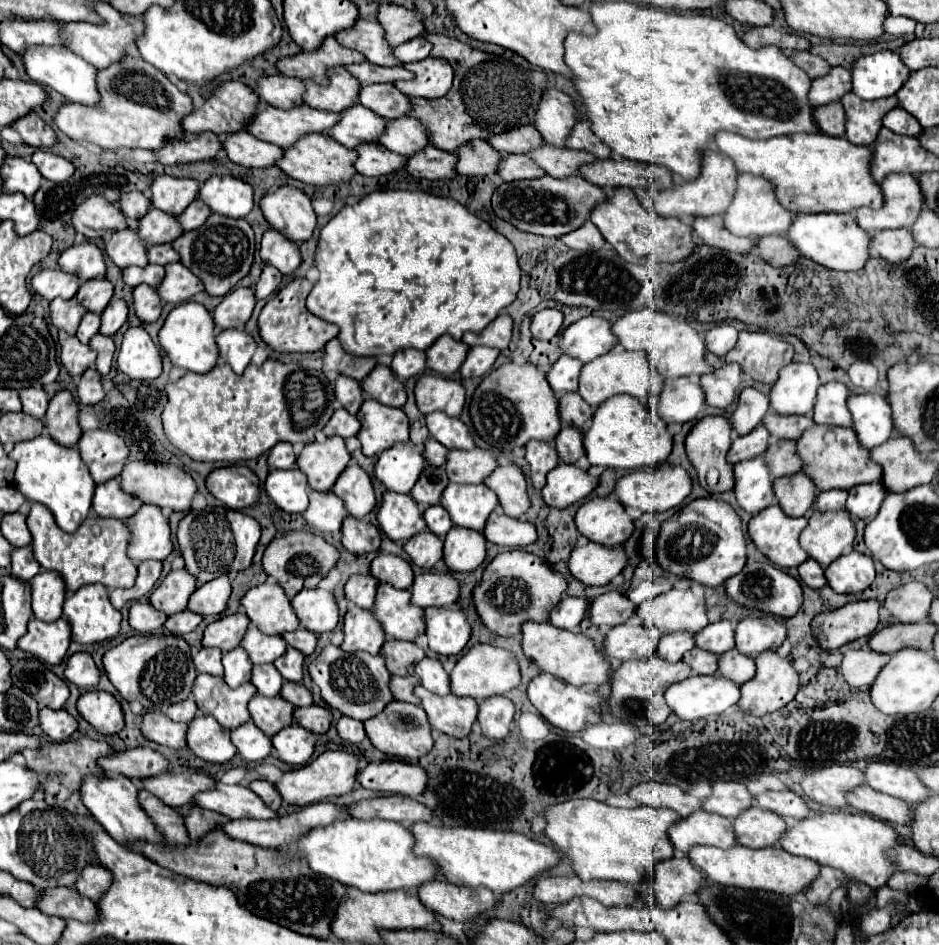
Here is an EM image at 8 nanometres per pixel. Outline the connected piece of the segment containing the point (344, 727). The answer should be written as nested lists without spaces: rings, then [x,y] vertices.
[[[343,716],[339,722],[337,722],[337,732],[339,736],[345,740],[345,742],[361,742],[365,738],[365,726],[363,722],[359,720],[351,720],[349,716]]]

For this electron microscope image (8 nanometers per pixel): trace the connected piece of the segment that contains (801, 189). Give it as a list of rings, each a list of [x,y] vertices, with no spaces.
[[[717,132],[713,140],[719,152],[727,154],[735,162],[737,172],[749,172],[767,178],[773,184],[779,204],[793,214],[849,212],[859,206],[879,208],[883,204],[883,194],[869,174],[869,146],[855,146],[843,136],[835,138],[813,132],[749,140],[733,132]]]

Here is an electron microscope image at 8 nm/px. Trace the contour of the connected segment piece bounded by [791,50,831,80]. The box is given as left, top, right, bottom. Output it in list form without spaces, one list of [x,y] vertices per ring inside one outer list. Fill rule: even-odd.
[[[809,50],[791,52],[791,60],[795,60],[797,66],[799,66],[801,70],[805,70],[811,80],[813,80],[813,78],[819,78],[819,76],[825,76],[825,74],[829,72],[829,68],[831,68],[823,58],[811,54]]]

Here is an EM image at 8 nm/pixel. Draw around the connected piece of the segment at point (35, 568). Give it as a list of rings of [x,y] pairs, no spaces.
[[[31,546],[13,548],[13,552],[11,552],[11,572],[25,582],[29,582],[35,574],[41,572],[41,566],[39,566],[39,562],[35,562]]]

